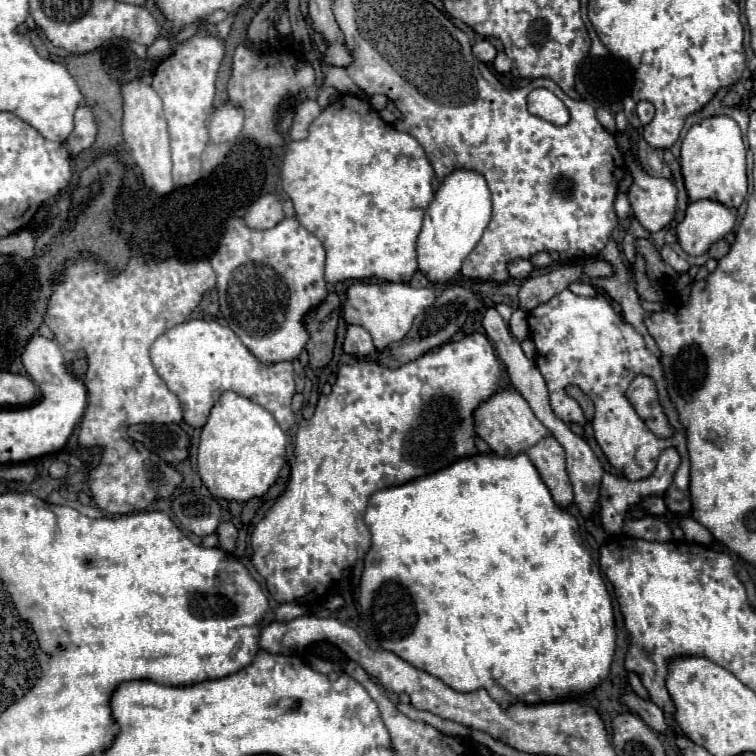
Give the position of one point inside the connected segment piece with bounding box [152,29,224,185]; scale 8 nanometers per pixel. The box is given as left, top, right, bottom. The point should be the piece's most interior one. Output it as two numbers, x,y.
185,81

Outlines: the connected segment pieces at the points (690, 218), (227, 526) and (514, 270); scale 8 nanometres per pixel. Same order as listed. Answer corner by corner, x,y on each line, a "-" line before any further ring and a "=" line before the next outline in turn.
702,199
692,201
686,209
684,221
676,227
678,241
688,255
702,255
708,247
720,241
734,229
736,209
720,201
=
220,521
216,535
218,535
218,547
232,553
234,545
236,545
236,537
238,537
238,529
234,527
234,523
232,521
=
514,259
514,261
508,261
508,273
516,279
524,279
530,275
532,271
532,263
528,259

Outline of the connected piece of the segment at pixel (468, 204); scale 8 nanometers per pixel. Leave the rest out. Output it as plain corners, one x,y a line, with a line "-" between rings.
454,169
440,183
424,217
424,227
418,237
418,269
432,283
450,281
462,267
462,261
480,241
490,221
492,195
482,173
474,169

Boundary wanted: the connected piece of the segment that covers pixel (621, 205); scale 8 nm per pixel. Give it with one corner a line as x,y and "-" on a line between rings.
624,193
617,194
617,197
614,203
614,209
616,211
616,214
619,220
624,219
628,216
631,206
626,194

